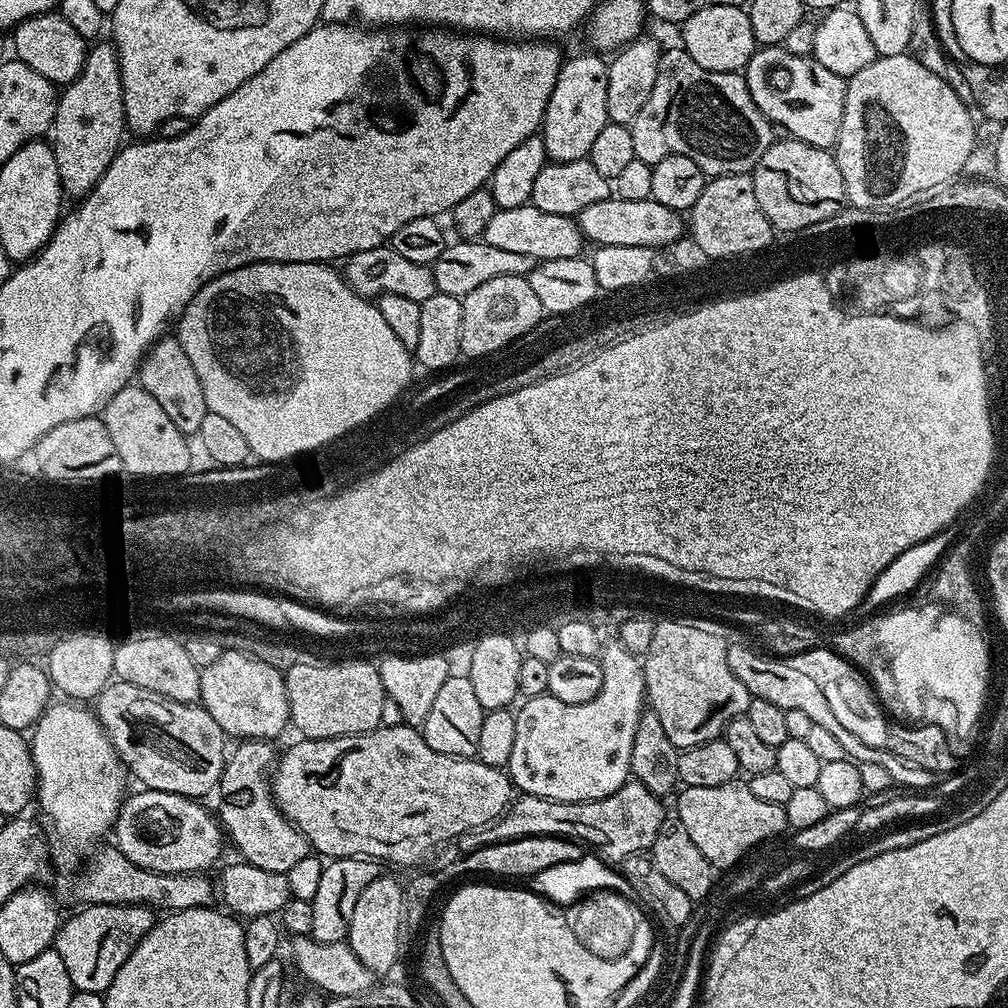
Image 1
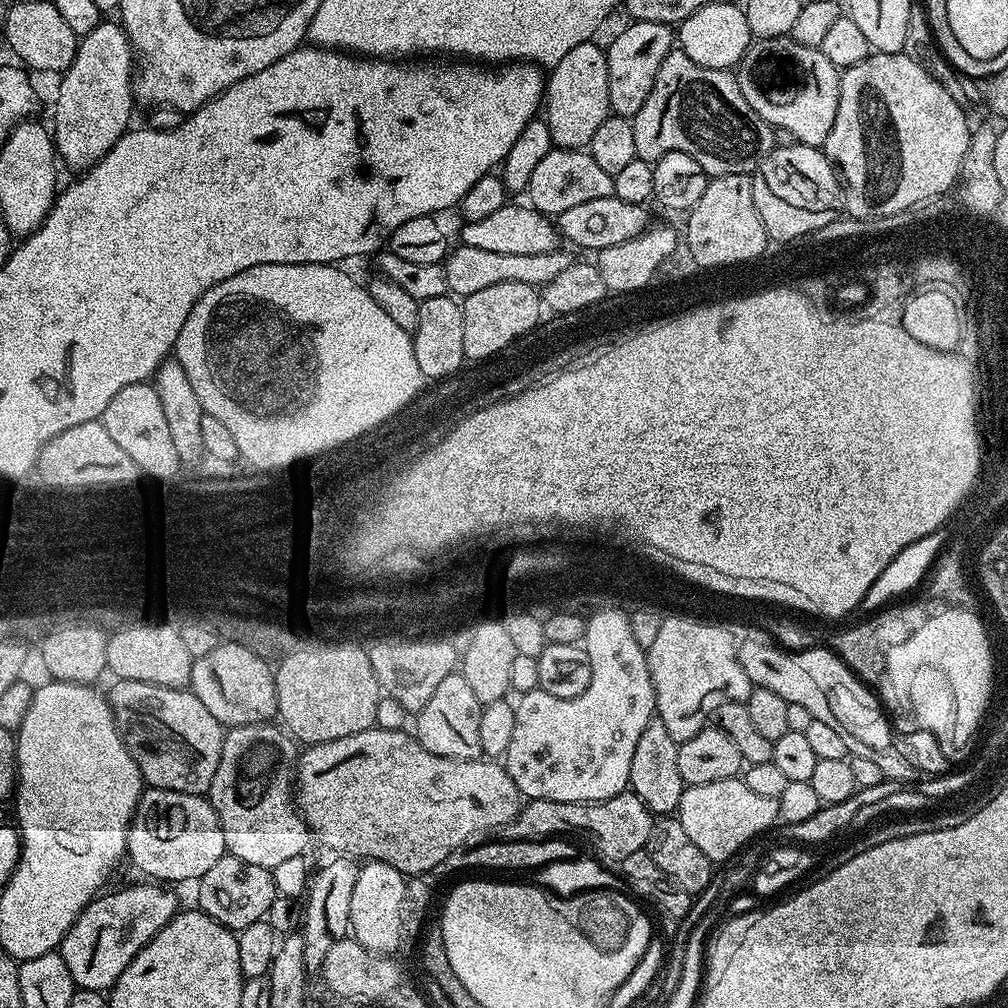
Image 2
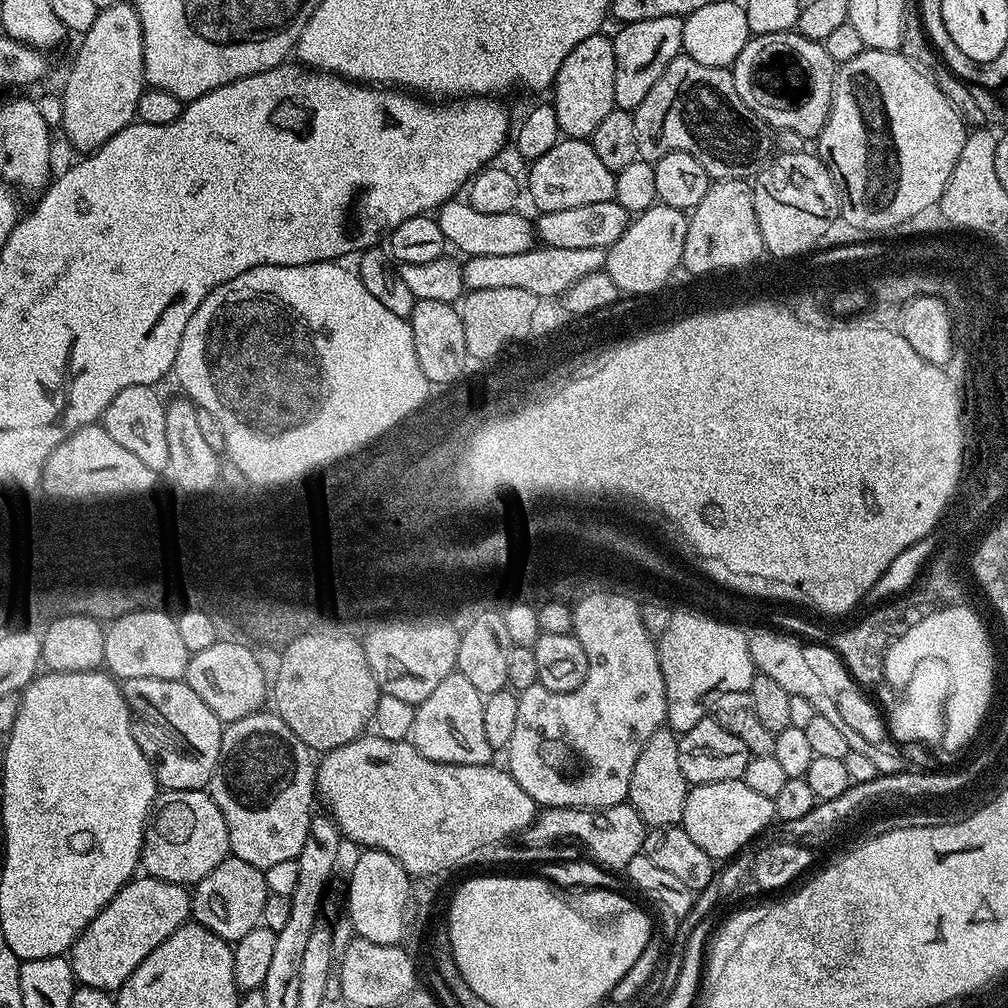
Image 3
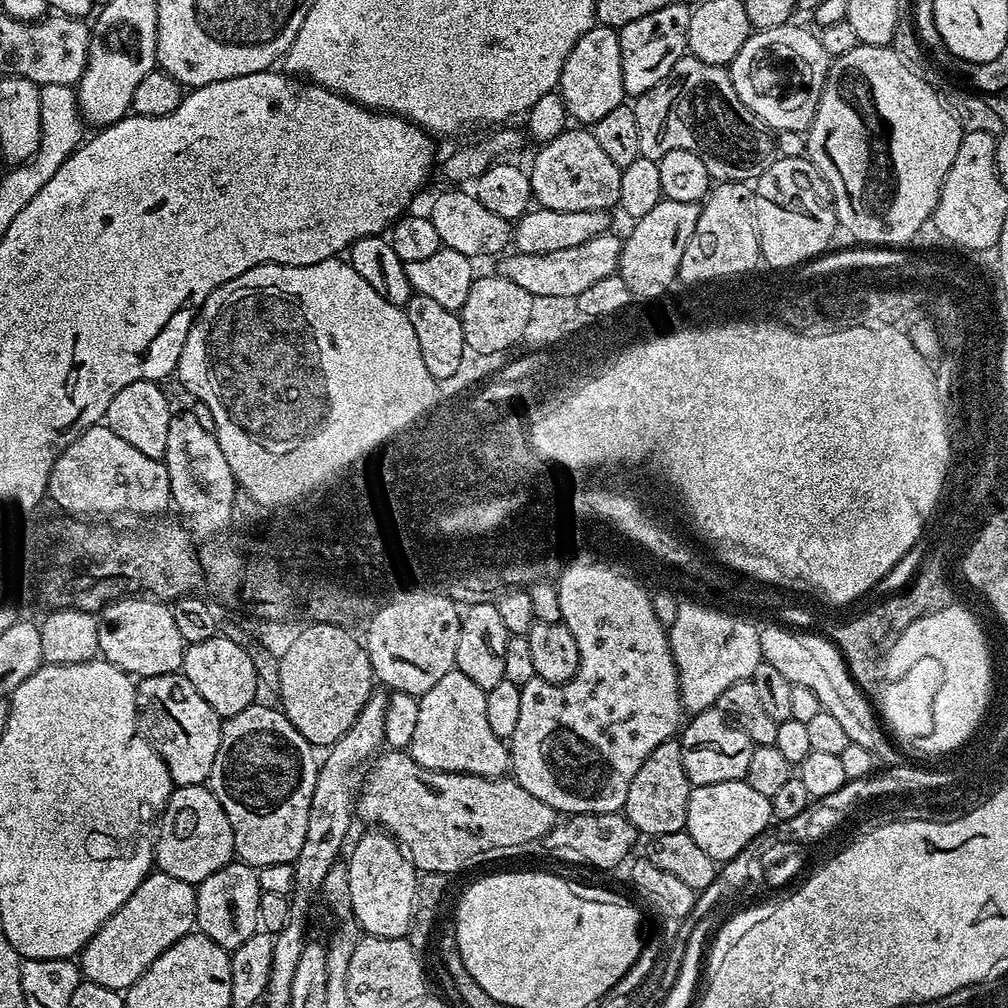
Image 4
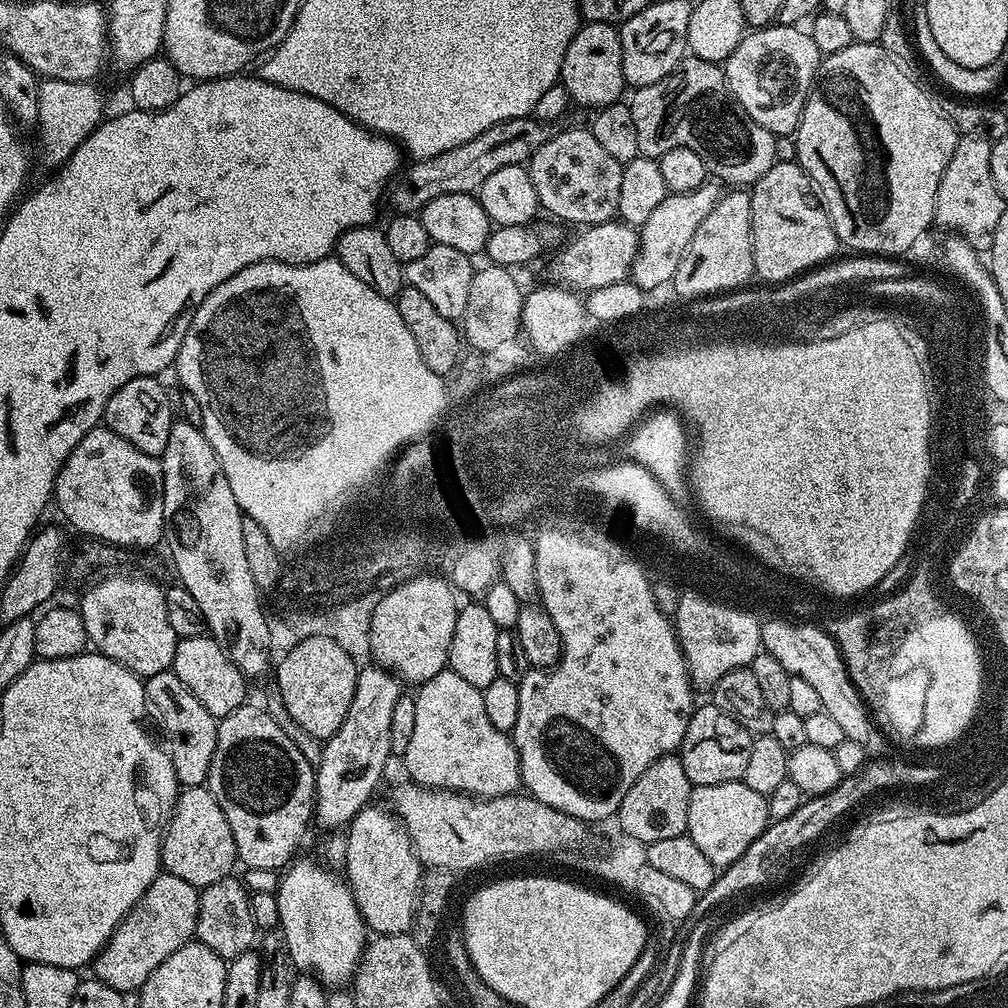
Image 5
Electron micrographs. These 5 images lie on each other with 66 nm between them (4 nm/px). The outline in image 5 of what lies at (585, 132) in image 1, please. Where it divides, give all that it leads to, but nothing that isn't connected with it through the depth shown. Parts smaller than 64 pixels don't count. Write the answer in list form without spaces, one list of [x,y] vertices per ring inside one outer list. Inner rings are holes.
[[[581,23],[570,46],[566,46],[566,58],[562,58],[559,83],[568,92],[573,105],[599,110],[607,104],[617,103],[626,91],[622,74],[622,42],[620,29],[614,24]]]

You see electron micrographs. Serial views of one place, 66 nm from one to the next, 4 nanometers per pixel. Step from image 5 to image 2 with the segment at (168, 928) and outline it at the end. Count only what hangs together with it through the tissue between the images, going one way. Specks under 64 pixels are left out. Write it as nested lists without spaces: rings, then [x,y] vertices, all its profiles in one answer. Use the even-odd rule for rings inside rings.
[[[144,882],[137,888],[124,888],[121,892],[108,892],[91,900],[78,914],[74,926],[58,949],[70,970],[70,978],[77,989],[107,993],[118,982],[122,970],[166,926],[176,917],[178,905],[171,887],[160,882]]]

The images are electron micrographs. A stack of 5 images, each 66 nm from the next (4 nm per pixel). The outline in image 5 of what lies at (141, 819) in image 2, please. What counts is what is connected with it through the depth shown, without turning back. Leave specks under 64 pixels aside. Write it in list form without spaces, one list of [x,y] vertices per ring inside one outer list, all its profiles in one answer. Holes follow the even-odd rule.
[[[207,787],[184,788],[177,795],[172,815],[162,832],[160,863],[163,871],[174,874],[174,878],[182,878],[182,882],[190,882],[197,890],[233,875],[232,867],[238,864],[234,834],[222,806],[218,806]]]

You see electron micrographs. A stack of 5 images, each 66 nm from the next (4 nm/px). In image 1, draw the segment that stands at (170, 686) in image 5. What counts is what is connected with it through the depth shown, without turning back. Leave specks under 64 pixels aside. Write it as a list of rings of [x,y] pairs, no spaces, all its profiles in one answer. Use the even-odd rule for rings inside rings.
[[[113,679],[96,695],[94,711],[125,769],[131,775],[133,772],[145,789],[204,798],[219,785],[226,737],[199,703],[174,702],[162,694],[142,690],[142,686]]]

